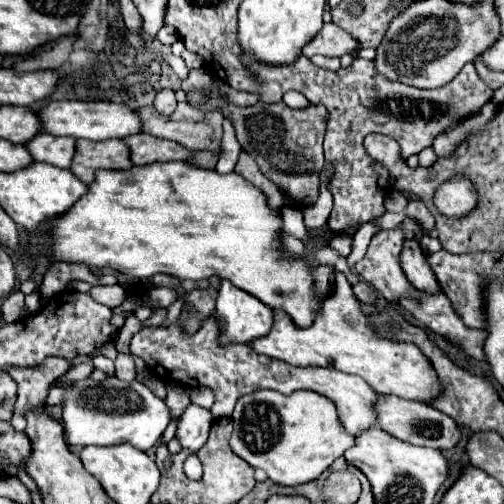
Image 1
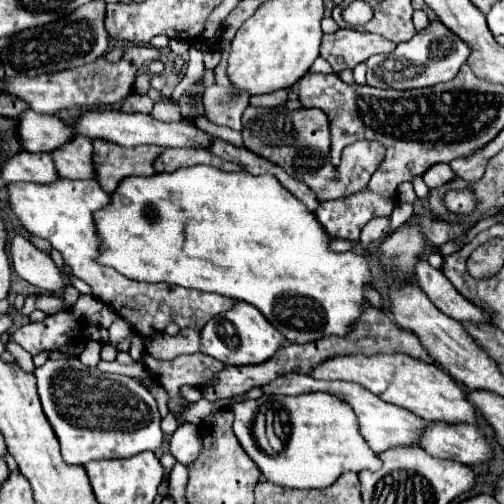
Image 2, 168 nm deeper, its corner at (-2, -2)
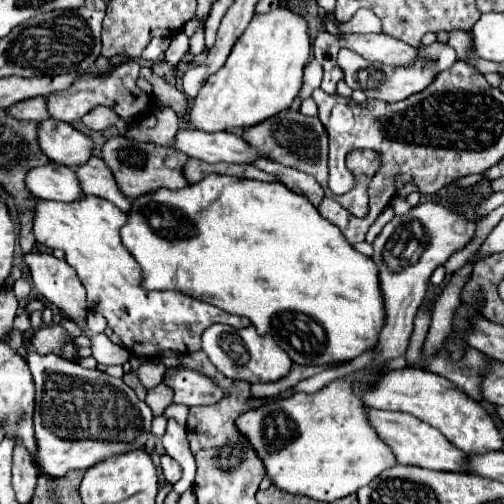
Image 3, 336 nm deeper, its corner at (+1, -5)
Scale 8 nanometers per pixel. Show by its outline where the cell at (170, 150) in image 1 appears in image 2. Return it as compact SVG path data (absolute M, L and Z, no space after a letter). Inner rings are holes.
M164 148L160 154L160 160L156 158L154 170L156 172L174 172L184 166L196 166L196 164L208 164L226 172L236 172L240 170L236 164L230 164L218 156L212 156L208 150L186 150L186 148Z

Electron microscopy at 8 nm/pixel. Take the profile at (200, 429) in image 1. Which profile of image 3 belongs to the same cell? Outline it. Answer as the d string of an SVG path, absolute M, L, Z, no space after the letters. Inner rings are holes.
M163 455L161 457L161 469L163 469L163 477L167 483L175 485L181 477L181 469L179 469L179 463L175 459L171 459L169 455Z

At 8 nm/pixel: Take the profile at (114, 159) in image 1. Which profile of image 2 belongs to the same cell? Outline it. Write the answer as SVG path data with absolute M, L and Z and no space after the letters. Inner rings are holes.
M92 140L94 154L94 178L110 194L116 184L126 176L152 176L152 162L162 152L158 146L134 146L124 148L106 140Z

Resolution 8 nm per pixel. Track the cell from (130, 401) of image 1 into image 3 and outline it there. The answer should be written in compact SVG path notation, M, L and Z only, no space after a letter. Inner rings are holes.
M35 349L29 351L27 363L33 373L33 381L37 389L35 417L33 417L37 449L33 453L33 463L39 467L41 473L49 477L63 477L71 469L85 471L107 457L121 455L131 449L141 449L145 445L151 433L153 413L145 401L137 399L135 391L129 385L125 385L123 379L109 377L99 369L83 369L79 363L67 361L55 353L39 355Z

